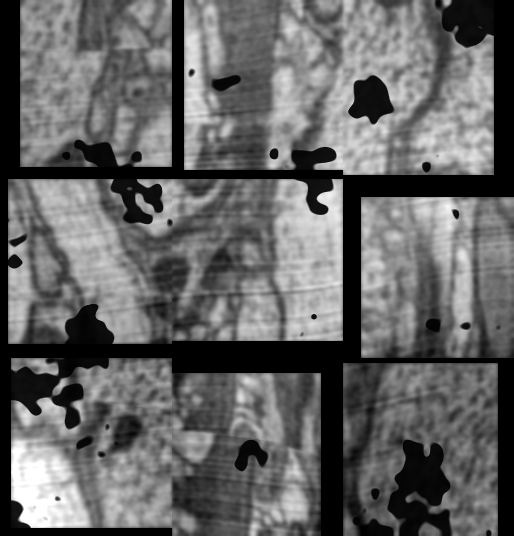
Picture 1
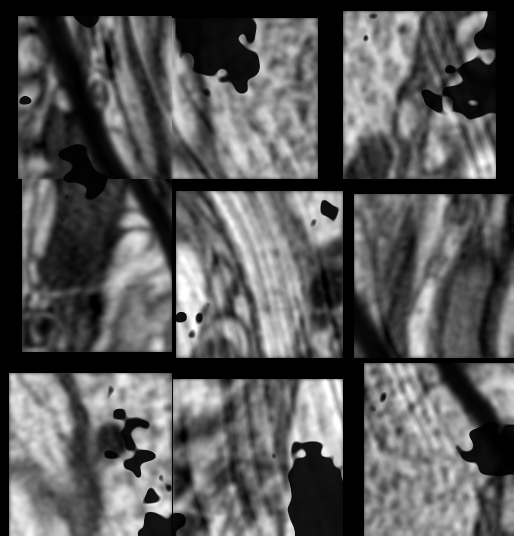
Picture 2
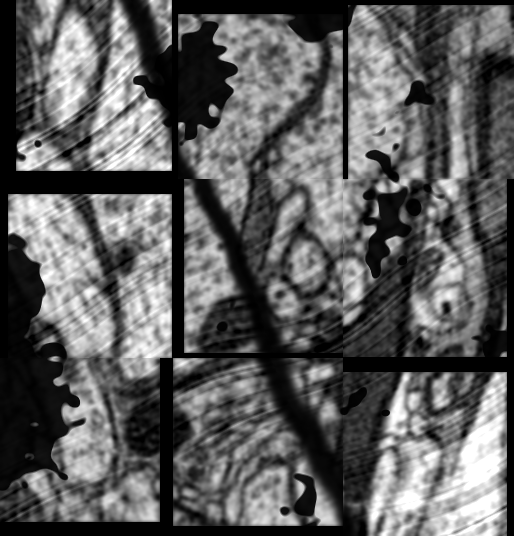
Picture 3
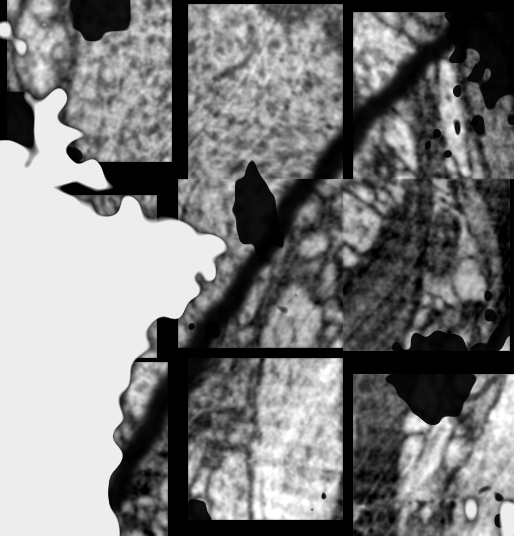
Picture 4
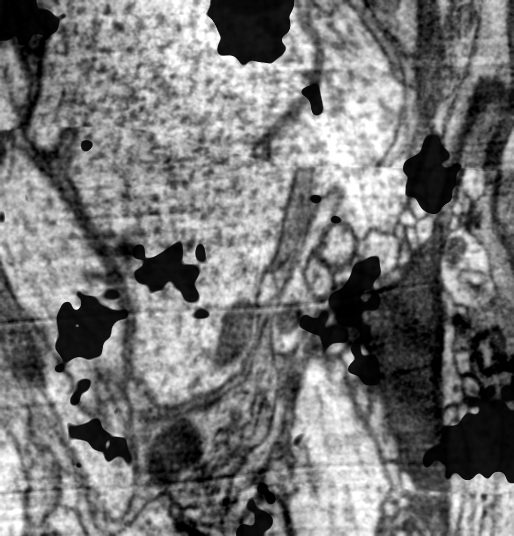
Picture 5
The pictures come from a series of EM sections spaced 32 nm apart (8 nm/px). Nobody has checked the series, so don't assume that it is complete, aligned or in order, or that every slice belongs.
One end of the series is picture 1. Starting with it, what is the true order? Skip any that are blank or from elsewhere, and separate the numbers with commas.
1, 4, 2, 3, 5

